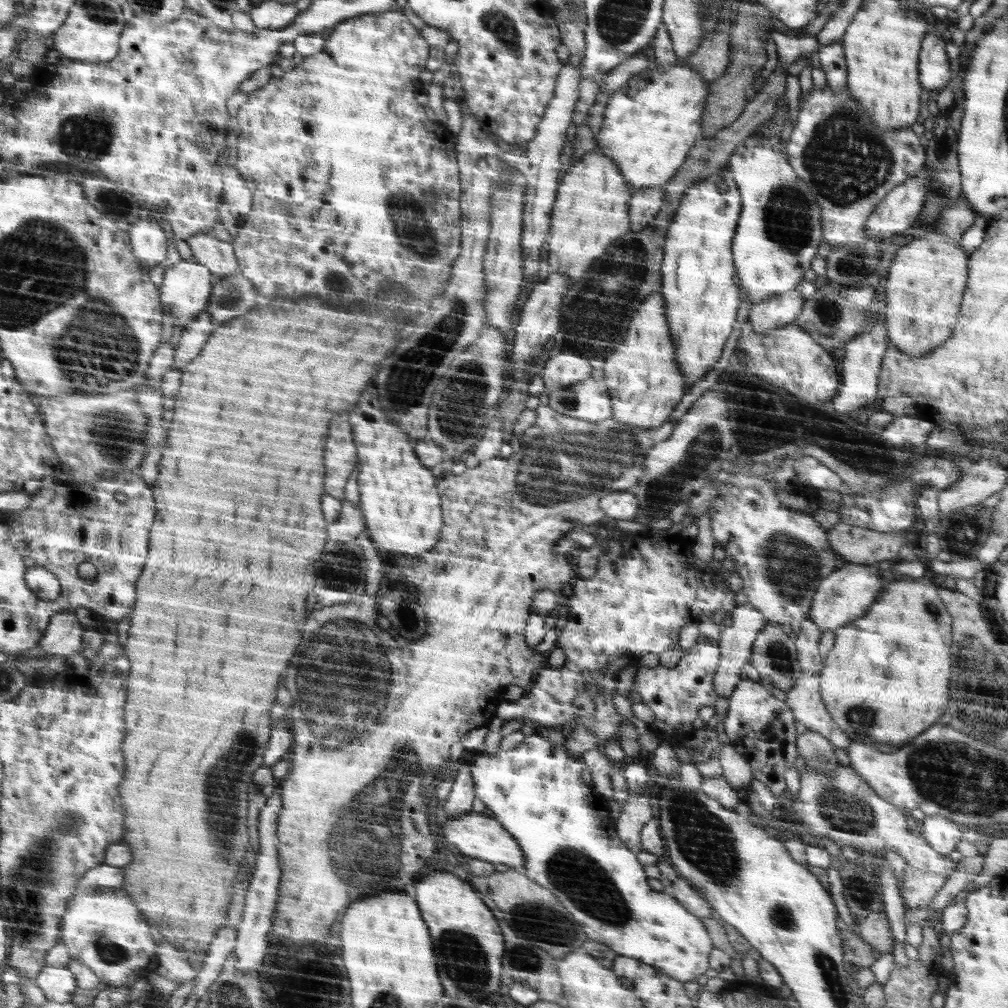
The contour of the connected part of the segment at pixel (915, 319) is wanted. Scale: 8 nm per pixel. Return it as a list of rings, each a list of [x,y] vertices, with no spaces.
[[[932,230],[922,233],[919,238],[898,250],[895,260],[891,263],[890,272],[886,274],[883,291],[880,292],[886,302],[883,315],[884,325],[888,327],[889,348],[904,351],[912,357],[922,357],[952,336],[968,281],[969,255],[962,250],[960,243],[961,240],[955,240],[942,231],[938,233],[938,230]]]

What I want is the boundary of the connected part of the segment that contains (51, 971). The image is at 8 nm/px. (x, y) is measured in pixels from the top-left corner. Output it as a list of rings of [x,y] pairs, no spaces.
[[[69,965],[46,966],[36,980],[50,1001],[70,1003],[79,989],[79,982],[75,971]]]

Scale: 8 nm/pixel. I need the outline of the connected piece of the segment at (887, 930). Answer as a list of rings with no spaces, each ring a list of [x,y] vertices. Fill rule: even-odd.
[[[872,912],[858,919],[855,927],[860,937],[880,950],[880,954],[893,950],[893,934],[885,912]]]

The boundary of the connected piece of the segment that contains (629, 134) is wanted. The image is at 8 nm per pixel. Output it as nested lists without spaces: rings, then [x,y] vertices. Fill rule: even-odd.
[[[680,60],[664,69],[640,71],[609,98],[597,138],[598,148],[616,162],[632,192],[665,185],[702,137],[710,84],[690,63]]]

